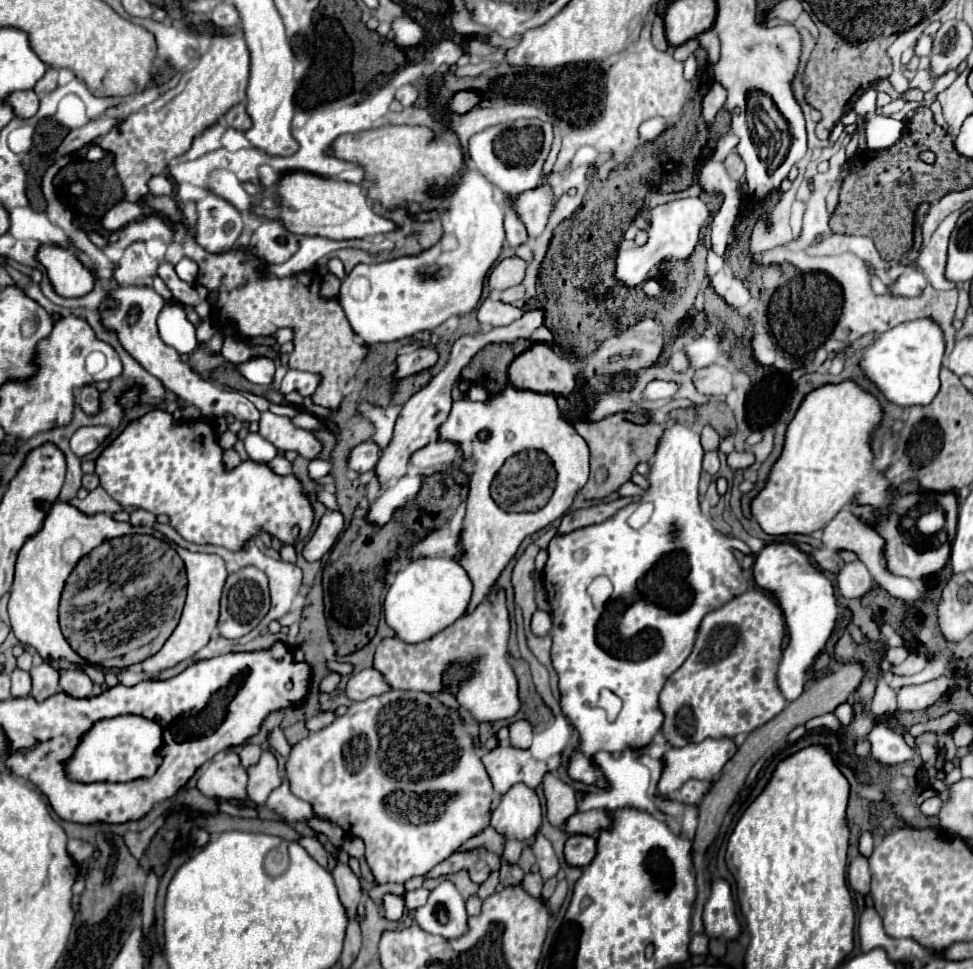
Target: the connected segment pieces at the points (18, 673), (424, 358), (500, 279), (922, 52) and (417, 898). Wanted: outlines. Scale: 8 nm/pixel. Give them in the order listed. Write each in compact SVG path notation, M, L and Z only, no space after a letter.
M17 667L11 673L11 695L13 697L27 697L29 693L31 693L31 675Z
M431 345L417 347L413 351L401 353L397 357L397 373L395 373L395 377L403 379L403 377L415 375L415 373L419 373L423 369L429 369L429 367L433 367L437 363L437 359L439 359L439 353Z
M507 257L503 261L499 261L491 275L489 275L489 287L491 289L507 289L507 287L513 287L517 283L523 281L525 277L525 269L527 269L527 263L521 259L521 257Z
M921 35L919 41L917 41L917 49L915 49L915 53L917 53L919 57L929 57L929 55L931 55L931 43L933 43L933 37L929 37L929 35Z
M425 887L415 889L415 891L409 891L409 893L405 895L407 909L417 909L417 907L421 907L423 903L427 903L427 895L429 895L429 891L427 891Z

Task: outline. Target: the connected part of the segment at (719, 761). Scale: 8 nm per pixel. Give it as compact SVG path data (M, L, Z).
M705 739L703 743L689 743L687 747L671 747L663 755L663 775L657 783L661 795L669 795L679 789L687 779L717 779L723 765L735 755L737 745L733 739Z

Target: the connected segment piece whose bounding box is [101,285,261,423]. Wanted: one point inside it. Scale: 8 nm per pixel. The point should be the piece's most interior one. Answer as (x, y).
(141, 341)

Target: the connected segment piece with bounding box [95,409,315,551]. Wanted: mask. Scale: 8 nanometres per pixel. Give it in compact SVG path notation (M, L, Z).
M151 409L143 417L133 419L125 429L101 451L95 461L95 473L101 479L101 487L123 507L137 507L151 511L153 515L167 515L171 527L187 541L197 545L221 545L229 551L243 549L261 531L277 537L283 545L295 545L303 541L313 527L315 511L309 495L303 491L303 483L295 475L277 475L265 463L251 459L243 461L235 469L225 469L221 457L223 449L217 443L215 419L183 421L175 419L165 409Z

